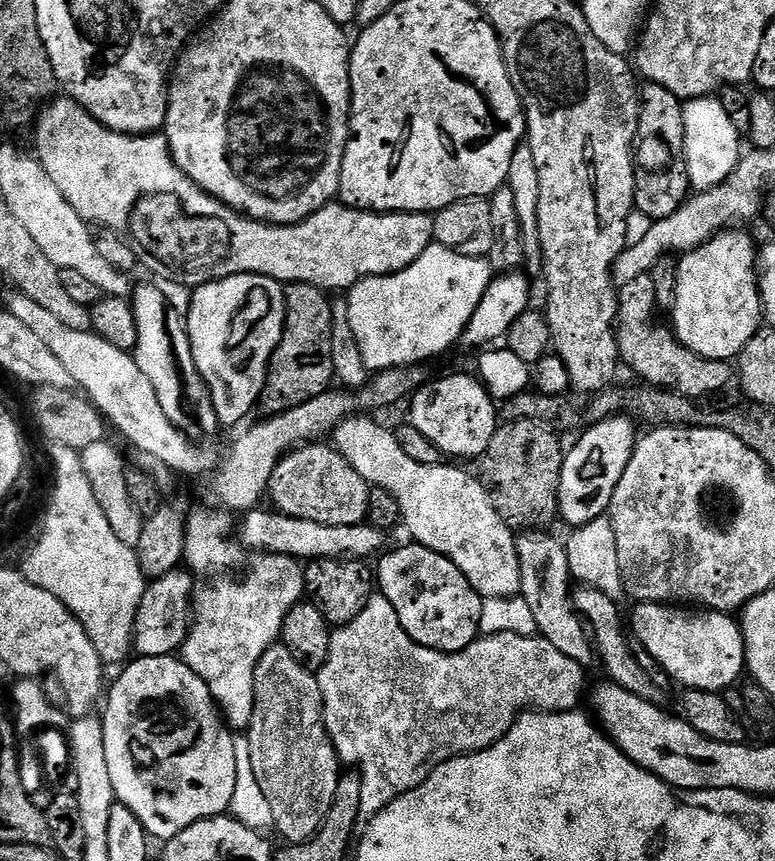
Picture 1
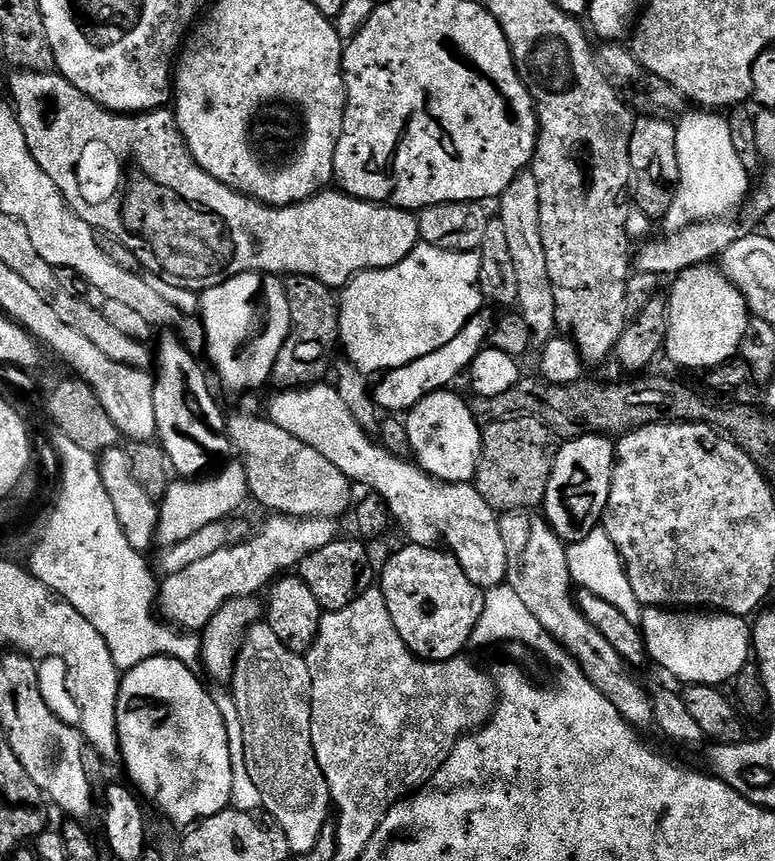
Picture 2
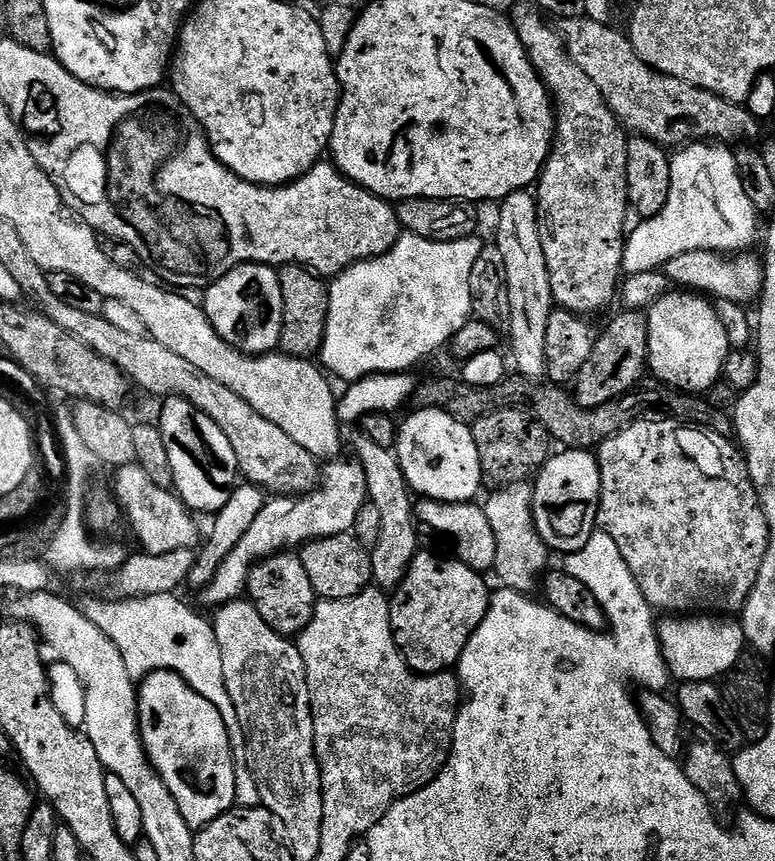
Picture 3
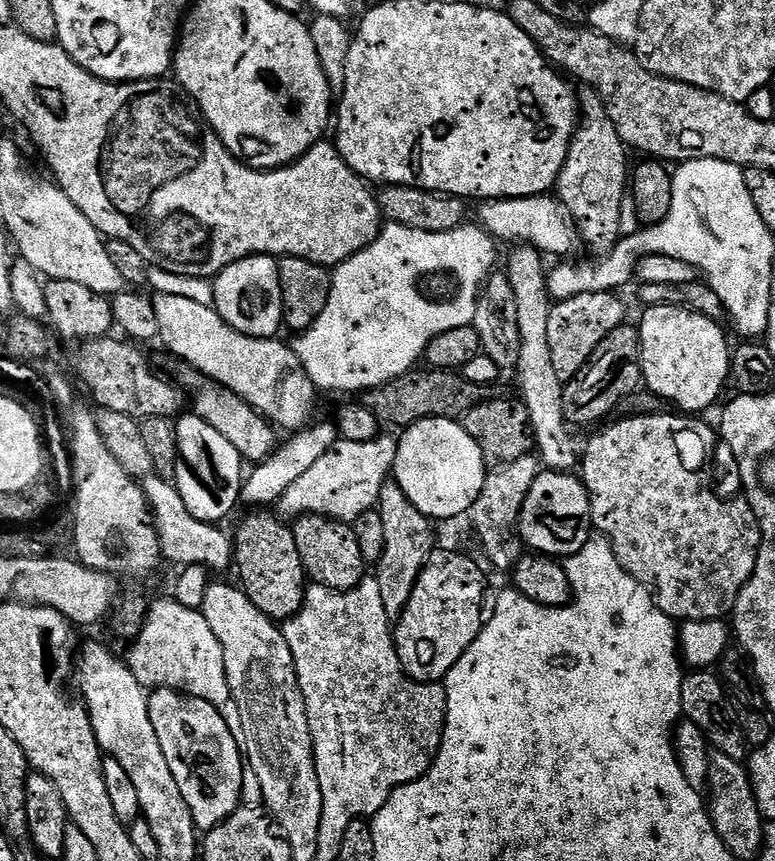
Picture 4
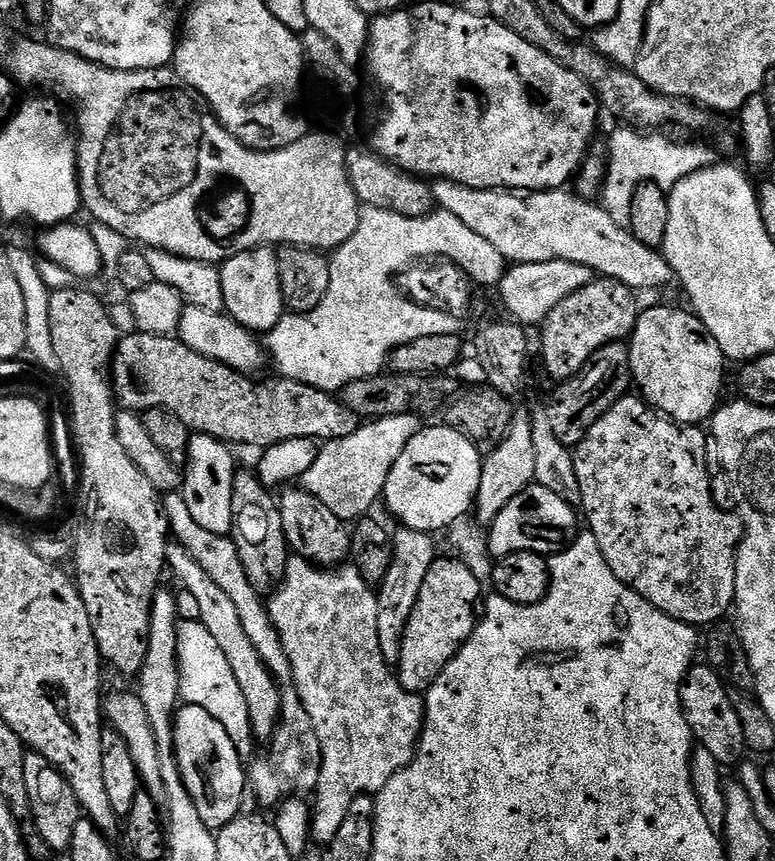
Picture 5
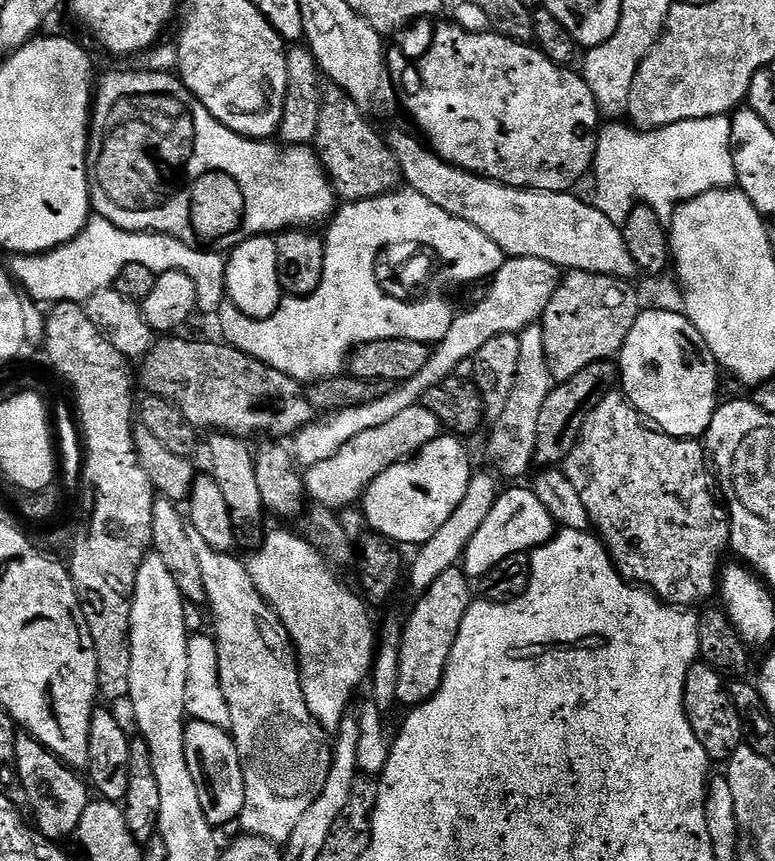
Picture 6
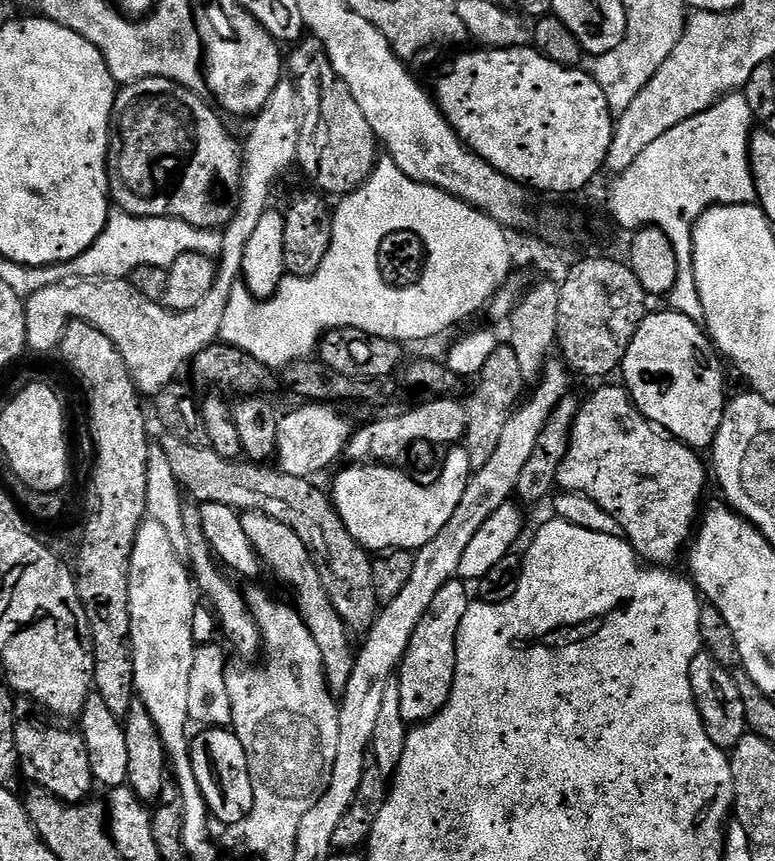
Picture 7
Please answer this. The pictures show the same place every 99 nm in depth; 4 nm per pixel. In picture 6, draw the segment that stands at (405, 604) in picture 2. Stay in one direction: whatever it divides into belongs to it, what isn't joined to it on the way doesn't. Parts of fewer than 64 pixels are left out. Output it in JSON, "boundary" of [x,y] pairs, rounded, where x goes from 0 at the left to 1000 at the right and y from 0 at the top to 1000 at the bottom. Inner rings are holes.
{"boundary":[[[592,659],[570,666],[557,677],[557,682],[541,693],[537,707],[526,715],[526,725],[520,726],[516,740],[516,772],[514,774],[514,797],[511,812],[519,819],[535,820],[550,816],[568,800],[573,779],[581,764],[581,755],[588,744],[596,718],[612,691],[604,684],[605,670]]]}

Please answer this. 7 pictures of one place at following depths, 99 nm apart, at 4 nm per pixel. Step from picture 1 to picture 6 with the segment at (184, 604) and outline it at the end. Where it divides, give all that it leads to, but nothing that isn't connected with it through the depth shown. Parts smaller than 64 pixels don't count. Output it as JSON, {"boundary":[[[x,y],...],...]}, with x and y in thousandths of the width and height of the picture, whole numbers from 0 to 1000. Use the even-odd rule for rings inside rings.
{"boundary":[[[539,468],[529,476],[519,476],[505,490],[493,495],[483,495],[483,499],[472,499],[472,504],[462,504],[462,509],[452,509],[436,527],[421,532],[421,537],[410,537],[391,549],[392,566],[396,575],[408,581],[409,587],[440,592],[463,582],[474,567],[479,567],[483,555],[493,551],[503,541],[535,531],[542,521],[548,520],[556,511],[569,510],[570,489],[546,468]]]}

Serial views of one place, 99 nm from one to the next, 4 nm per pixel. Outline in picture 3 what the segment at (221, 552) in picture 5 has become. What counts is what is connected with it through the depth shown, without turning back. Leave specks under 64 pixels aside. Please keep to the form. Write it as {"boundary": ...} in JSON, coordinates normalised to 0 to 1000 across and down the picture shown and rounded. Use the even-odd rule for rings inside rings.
{"boundary":[[[174,537],[148,545],[147,553],[150,553],[148,580],[155,588],[159,603],[170,612],[170,618],[185,640],[194,643],[219,643],[219,639],[254,635],[261,618],[258,620],[253,614],[253,609],[248,605],[249,596],[226,570],[203,564],[190,553],[188,546],[183,546],[183,541]]]}

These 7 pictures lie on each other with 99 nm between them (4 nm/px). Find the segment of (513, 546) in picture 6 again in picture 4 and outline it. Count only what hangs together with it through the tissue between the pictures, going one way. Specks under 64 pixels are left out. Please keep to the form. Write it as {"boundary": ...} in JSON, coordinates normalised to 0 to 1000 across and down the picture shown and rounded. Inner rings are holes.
{"boundary":[[[698,547],[671,593],[668,621],[677,633],[699,646],[732,648],[756,634],[764,617],[764,589],[752,556],[732,548]]]}

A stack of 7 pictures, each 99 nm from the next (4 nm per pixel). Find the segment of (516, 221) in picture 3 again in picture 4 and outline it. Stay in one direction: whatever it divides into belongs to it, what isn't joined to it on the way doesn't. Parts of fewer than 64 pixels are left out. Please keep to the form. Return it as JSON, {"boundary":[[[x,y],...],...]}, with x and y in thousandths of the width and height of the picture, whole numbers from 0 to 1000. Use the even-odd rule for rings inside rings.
{"boundary":[[[666,286],[655,297],[655,326],[663,337],[663,352],[668,355],[668,388],[674,393],[674,402],[668,407],[668,425],[663,429],[663,437],[671,445],[670,463],[681,473],[684,492],[686,494],[686,509],[694,533],[703,545],[715,548],[737,549],[738,544],[746,539],[746,516],[738,512],[739,498],[728,484],[728,447],[729,443],[720,439],[715,430],[715,420],[710,417],[710,365],[714,350],[707,343],[707,316],[702,311],[703,298],[693,288],[685,286]]]}

